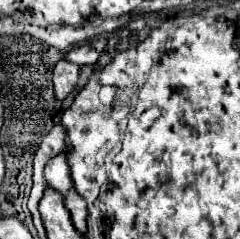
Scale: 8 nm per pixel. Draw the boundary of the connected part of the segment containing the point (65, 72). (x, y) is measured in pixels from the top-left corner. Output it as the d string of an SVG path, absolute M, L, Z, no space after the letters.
M58 60L56 62L52 84L54 84L54 94L56 94L58 100L64 100L76 88L78 70L80 68L76 64L68 62L68 60Z

